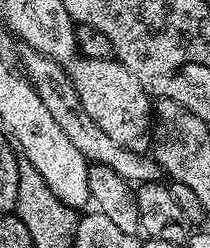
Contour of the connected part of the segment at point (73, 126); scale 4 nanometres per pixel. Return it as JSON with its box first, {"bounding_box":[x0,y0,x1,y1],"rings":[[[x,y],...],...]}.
{"bounding_box":[20,47,163,186],"rings":[[[23,47],[20,52],[20,68],[26,79],[30,81],[30,85],[36,90],[36,94],[40,94],[40,99],[44,101],[44,107],[52,114],[53,120],[63,128],[64,135],[75,144],[80,154],[84,154],[87,162],[112,166],[112,170],[116,170],[120,178],[129,180],[134,186],[157,184],[163,179],[163,170],[152,155],[141,156],[140,153],[130,149],[133,147],[123,142],[112,142],[112,138],[108,138],[108,134],[104,134],[104,130],[100,130],[100,126],[96,126],[96,122],[88,118],[88,114],[80,106],[72,78],[55,60],[36,50]]]}

